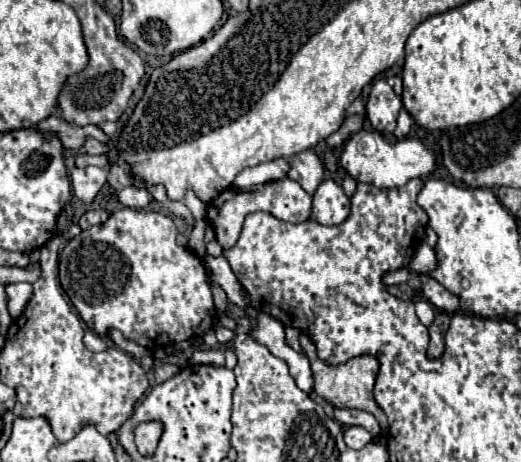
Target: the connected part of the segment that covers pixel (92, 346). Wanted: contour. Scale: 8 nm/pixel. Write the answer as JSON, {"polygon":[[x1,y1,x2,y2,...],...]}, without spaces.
{"polygon":[[90,330,85,333,83,342,86,348,93,352,102,352,107,349,107,343]]}

